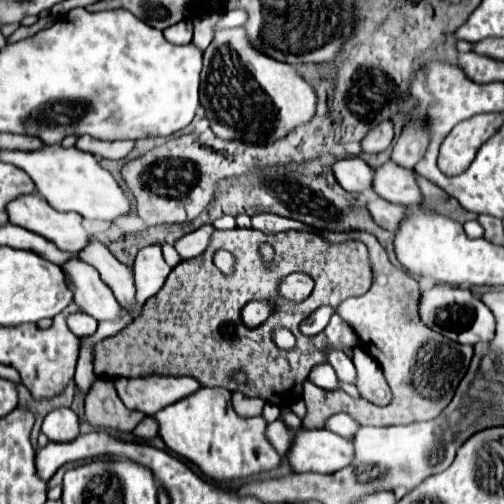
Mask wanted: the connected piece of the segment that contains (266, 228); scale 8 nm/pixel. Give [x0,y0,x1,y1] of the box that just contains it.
[251,214,291,232]

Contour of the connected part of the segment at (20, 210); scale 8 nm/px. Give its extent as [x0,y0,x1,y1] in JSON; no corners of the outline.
[7,192,89,254]

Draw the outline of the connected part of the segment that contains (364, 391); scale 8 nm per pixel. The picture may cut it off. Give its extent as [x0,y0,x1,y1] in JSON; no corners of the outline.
[355,346,391,406]

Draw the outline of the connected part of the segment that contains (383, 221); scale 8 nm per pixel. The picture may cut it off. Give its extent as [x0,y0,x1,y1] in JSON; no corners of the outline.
[367,198,405,232]

